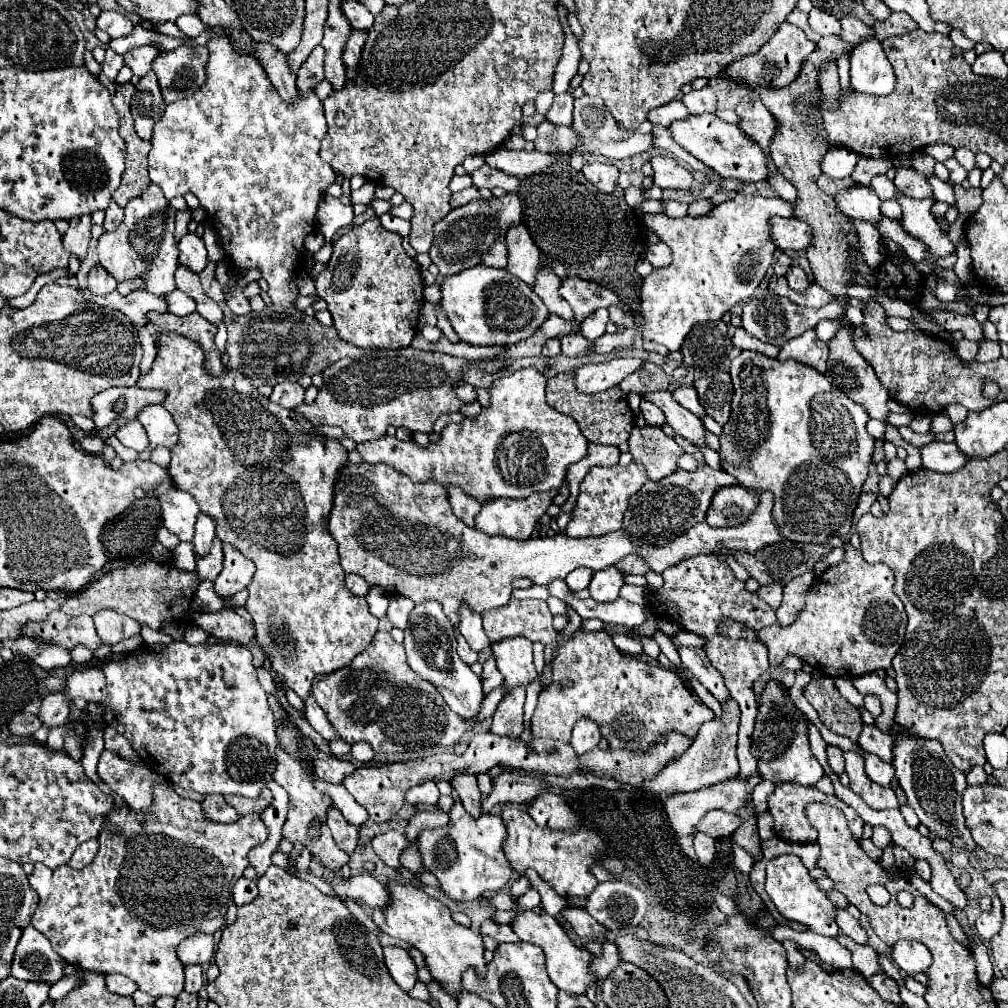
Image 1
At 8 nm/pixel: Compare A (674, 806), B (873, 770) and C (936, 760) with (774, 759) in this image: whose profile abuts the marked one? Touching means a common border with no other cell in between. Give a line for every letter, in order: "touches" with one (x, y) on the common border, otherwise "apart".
A: touches (757, 784)
B: apart
C: apart

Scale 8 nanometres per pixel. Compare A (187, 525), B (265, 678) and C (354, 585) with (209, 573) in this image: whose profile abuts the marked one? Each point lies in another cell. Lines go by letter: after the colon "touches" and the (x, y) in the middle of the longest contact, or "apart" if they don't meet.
A: apart
B: apart
C: apart

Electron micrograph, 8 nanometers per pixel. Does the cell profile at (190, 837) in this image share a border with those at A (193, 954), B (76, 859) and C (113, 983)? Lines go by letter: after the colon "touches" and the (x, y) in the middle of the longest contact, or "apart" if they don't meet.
A: touches (185, 938)
B: touches (92, 859)
C: touches (126, 976)

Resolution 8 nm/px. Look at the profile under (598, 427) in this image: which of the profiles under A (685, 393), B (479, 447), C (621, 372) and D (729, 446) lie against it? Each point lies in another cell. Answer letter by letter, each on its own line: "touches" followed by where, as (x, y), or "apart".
A: apart
B: touches (564, 414)
C: touches (590, 393)
D: apart

